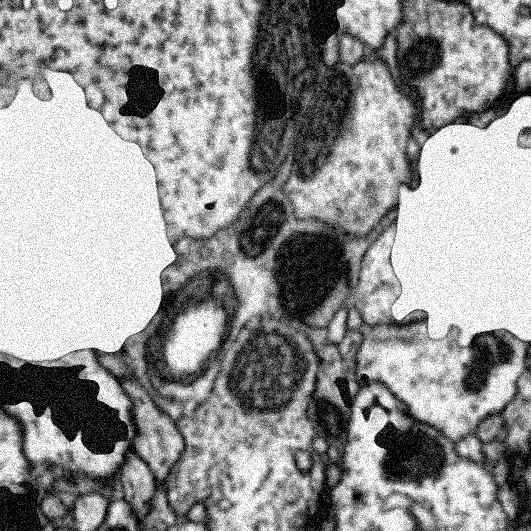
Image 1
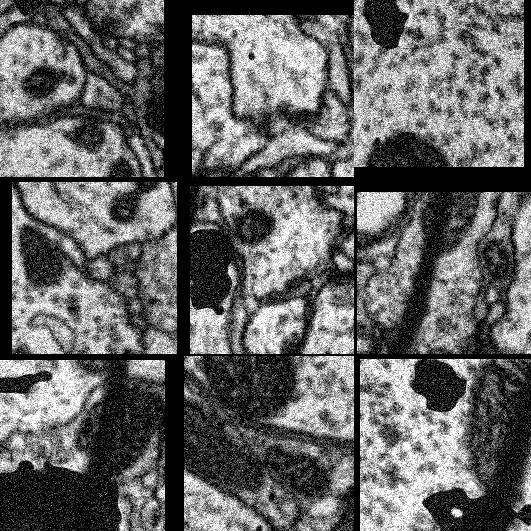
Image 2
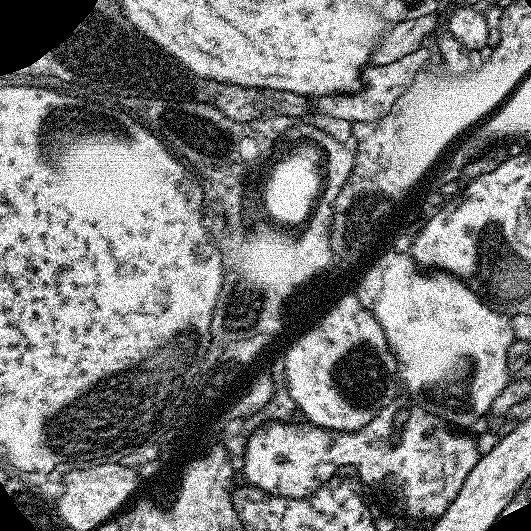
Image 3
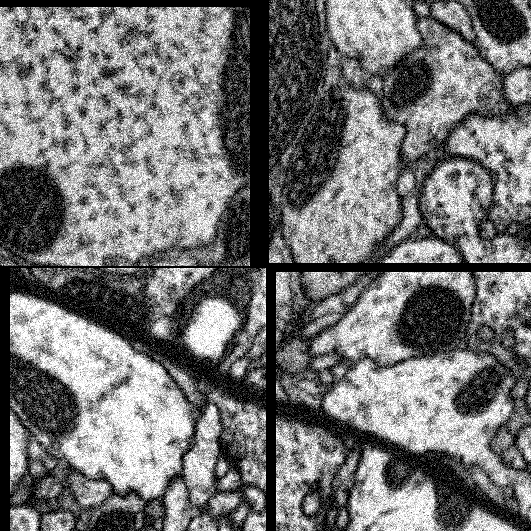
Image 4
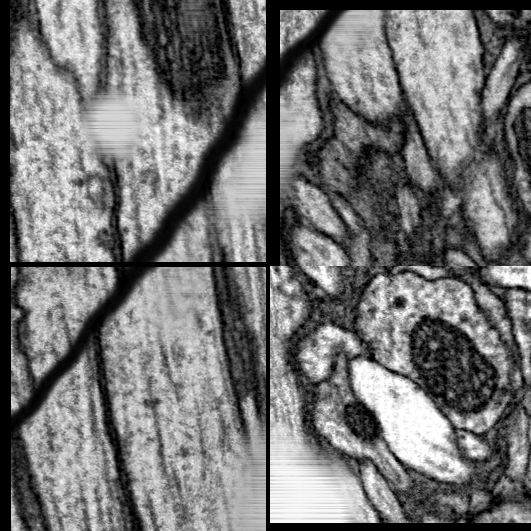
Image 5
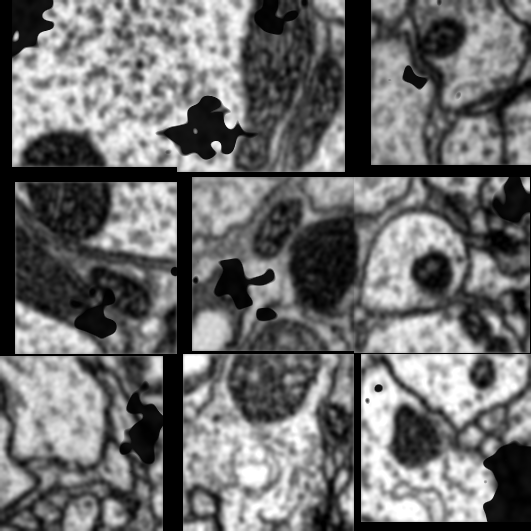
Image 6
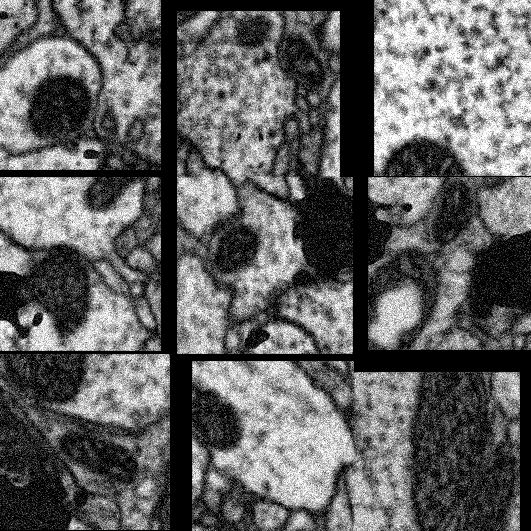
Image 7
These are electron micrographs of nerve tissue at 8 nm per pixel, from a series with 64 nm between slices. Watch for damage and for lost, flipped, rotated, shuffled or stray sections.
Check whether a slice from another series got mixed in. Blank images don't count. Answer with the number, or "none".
5

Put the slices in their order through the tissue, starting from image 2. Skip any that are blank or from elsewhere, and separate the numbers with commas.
2, 6, 1, 3, 7, 4

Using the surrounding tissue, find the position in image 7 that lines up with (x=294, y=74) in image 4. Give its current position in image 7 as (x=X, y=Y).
(x=461, y=438)

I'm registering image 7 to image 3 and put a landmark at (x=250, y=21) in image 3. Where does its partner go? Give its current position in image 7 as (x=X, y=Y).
(x=236, y=395)

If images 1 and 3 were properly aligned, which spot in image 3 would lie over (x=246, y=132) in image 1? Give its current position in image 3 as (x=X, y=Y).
(x=160, y=340)

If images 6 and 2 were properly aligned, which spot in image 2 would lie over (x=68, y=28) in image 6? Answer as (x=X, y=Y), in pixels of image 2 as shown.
(x=413, y=31)

